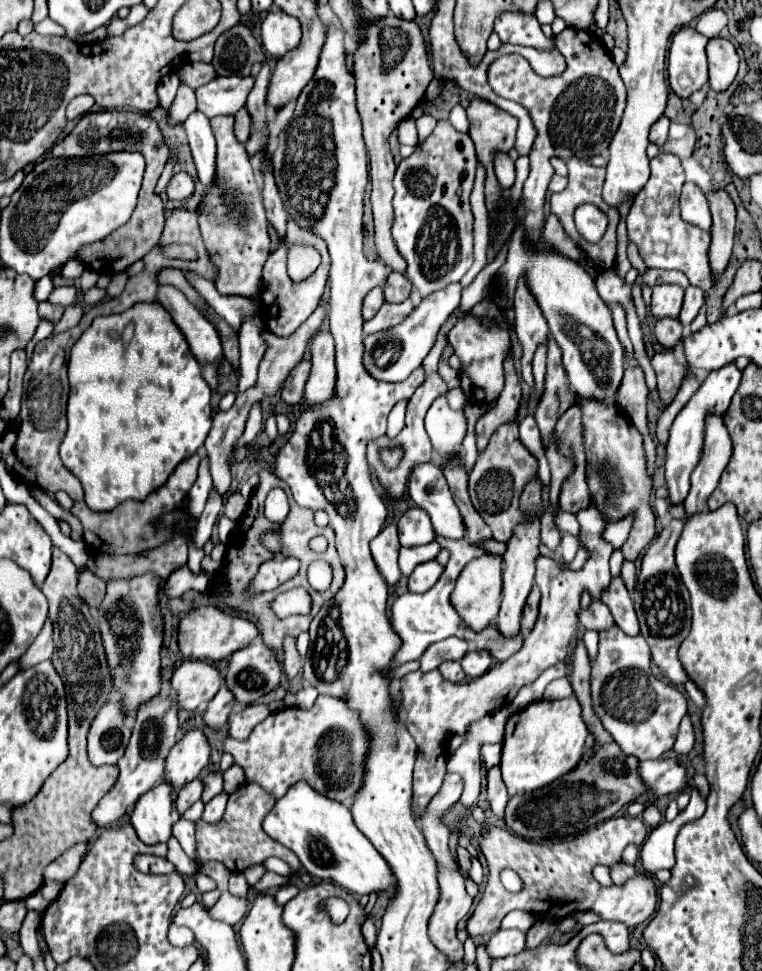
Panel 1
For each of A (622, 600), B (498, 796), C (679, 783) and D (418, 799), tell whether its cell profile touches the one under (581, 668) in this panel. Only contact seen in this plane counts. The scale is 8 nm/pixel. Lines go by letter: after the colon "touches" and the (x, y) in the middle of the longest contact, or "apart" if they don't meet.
A: apart
B: touches (505, 807)
C: touches (640, 778)
D: touches (575, 640)

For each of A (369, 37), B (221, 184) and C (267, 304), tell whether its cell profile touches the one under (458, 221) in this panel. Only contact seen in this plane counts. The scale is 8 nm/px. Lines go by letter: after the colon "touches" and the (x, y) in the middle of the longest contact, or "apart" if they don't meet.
A: touches (392, 222)
B: apart
C: apart

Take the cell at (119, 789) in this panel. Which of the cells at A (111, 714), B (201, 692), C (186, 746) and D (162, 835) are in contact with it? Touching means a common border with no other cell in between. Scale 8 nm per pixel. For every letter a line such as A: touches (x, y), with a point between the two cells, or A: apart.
A: touches (125, 748)
B: touches (176, 700)
C: touches (167, 756)
D: touches (143, 794)

